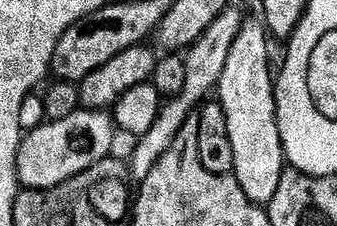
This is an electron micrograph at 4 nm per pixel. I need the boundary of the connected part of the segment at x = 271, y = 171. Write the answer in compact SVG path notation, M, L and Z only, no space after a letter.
M258 17L247 18L236 41L232 41L232 53L228 53L228 65L224 65L216 92L224 117L228 117L228 137L232 140L234 154L234 180L240 189L244 189L248 201L259 205L269 205L272 197L276 197L280 177L287 166L274 100L276 79L272 71L270 75L270 43L272 39L265 22Z

